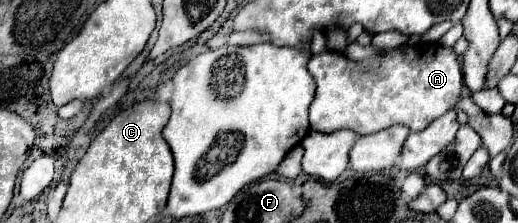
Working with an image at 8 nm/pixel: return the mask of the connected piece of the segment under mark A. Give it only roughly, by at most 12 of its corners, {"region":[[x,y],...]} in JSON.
{"region":[[405,44],[309,60],[311,128],[413,132],[455,108],[459,56]]}

